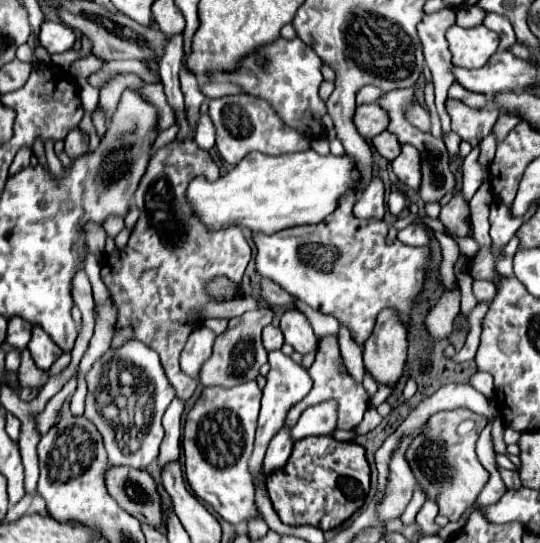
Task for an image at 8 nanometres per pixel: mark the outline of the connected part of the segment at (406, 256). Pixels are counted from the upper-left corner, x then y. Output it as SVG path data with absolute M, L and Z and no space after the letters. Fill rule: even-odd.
M347 190L339 198L339 204L331 216L327 216L323 222L317 224L303 224L295 228L287 228L281 232L275 232L271 236L267 234L253 234L257 244L257 272L279 284L285 292L291 296L303 300L311 308L317 308L323 314L331 314L339 320L341 326L345 326L353 340L363 346L367 338L371 336L375 328L377 314L383 308L391 308L399 314L399 322L409 328L411 320L411 302L423 292L425 274L429 266L429 248L413 248L407 244L389 244L387 242L387 230L389 226L385 220L359 220L353 216L353 206L357 202L355 190Z

